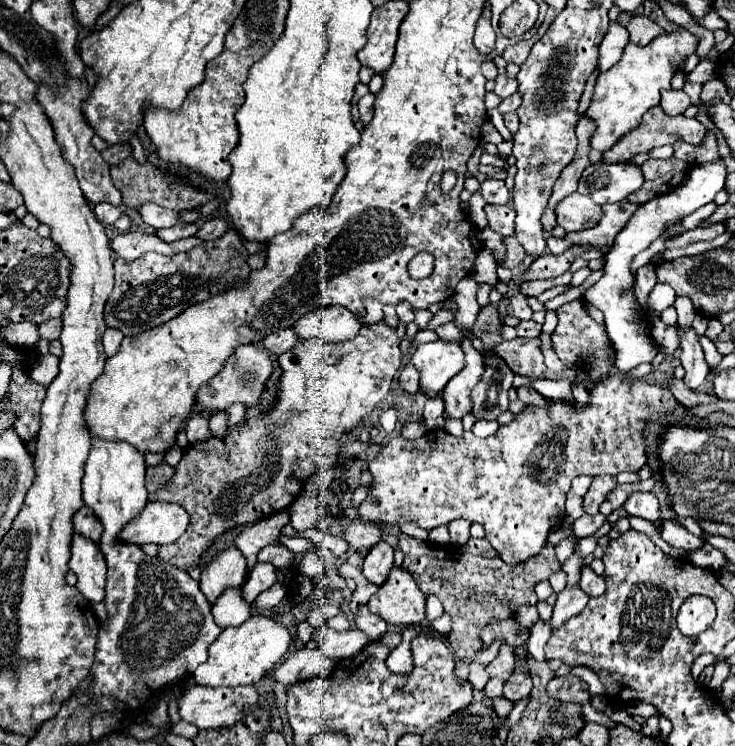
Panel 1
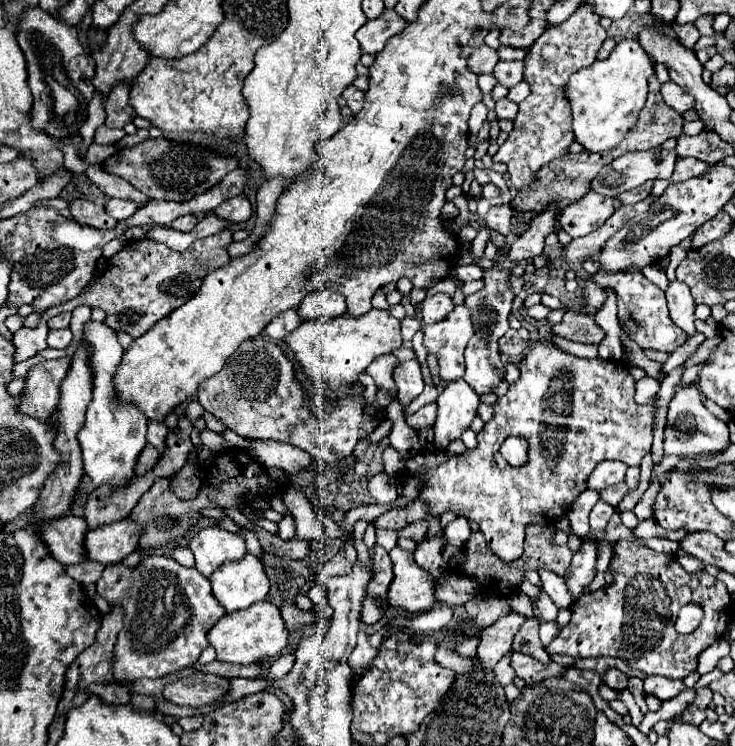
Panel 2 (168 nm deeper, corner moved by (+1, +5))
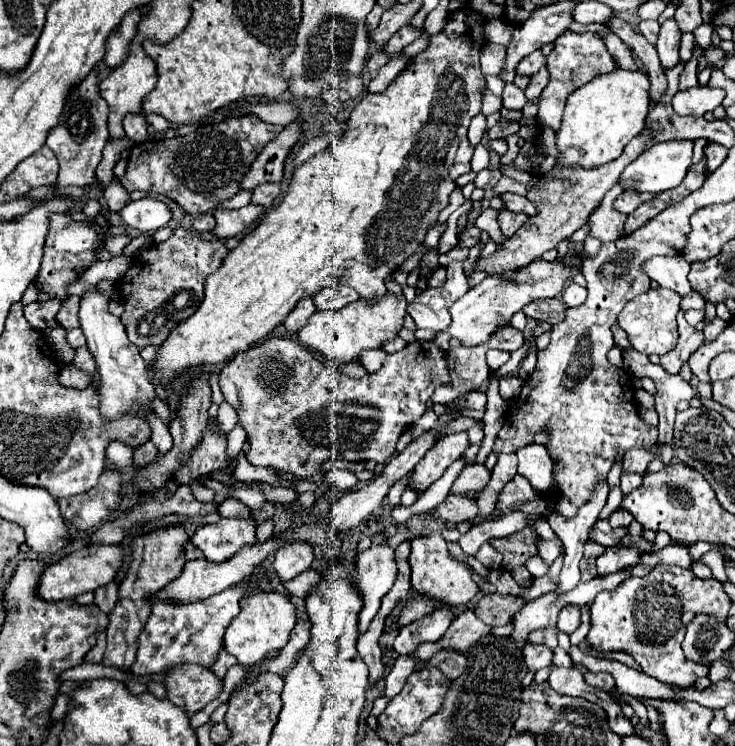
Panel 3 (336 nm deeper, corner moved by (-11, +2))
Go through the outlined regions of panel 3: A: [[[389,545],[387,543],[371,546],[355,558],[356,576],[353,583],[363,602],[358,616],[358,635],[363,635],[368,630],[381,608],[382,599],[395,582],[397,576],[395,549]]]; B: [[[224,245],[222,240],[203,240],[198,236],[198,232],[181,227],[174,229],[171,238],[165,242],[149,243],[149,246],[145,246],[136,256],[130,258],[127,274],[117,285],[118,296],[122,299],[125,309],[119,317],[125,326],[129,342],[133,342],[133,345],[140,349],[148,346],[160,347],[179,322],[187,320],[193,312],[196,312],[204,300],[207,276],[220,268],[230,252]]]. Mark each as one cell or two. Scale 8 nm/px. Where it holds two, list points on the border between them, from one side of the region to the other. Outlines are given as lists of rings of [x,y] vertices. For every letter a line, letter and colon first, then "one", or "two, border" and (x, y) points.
A: one
B: one

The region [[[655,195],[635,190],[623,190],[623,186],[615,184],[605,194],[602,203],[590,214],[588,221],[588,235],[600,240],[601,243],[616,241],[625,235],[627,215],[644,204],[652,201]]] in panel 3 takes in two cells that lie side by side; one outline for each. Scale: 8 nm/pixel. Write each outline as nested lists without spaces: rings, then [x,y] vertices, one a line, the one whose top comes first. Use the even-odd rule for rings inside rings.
[[[615,184],[611,190],[605,194],[602,203],[590,214],[588,221],[588,235],[600,240],[601,243],[616,241],[625,235],[625,223],[627,215],[616,210],[614,203],[623,192],[623,186]]]
[[[623,190],[622,194],[618,196],[614,207],[619,210],[620,213],[630,215],[633,210],[636,210],[644,204],[644,202],[652,201],[655,195],[645,192],[635,192],[635,190]]]

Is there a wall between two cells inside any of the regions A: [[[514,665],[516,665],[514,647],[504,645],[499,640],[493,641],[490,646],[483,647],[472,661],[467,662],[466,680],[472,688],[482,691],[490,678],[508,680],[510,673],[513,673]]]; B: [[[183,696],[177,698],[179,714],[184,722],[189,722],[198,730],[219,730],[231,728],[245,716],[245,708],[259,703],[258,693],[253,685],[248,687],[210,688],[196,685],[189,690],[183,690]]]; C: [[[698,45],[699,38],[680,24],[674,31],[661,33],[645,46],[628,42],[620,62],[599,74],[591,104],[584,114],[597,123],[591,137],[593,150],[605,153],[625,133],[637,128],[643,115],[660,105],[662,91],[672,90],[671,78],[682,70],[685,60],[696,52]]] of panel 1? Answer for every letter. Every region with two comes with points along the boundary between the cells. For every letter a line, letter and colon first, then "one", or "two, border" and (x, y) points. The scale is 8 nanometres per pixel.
A: two, border (502, 643), (494, 657), (484, 668), (490, 677)
B: one
C: one

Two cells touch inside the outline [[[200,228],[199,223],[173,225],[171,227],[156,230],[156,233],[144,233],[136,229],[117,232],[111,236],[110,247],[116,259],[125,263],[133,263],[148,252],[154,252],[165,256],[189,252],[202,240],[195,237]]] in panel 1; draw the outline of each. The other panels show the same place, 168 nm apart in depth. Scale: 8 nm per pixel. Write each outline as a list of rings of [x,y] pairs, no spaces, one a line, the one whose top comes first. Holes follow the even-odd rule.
[[[199,223],[173,225],[171,227],[156,230],[156,236],[158,236],[159,239],[164,240],[167,243],[176,242],[176,240],[195,236],[195,233],[199,228]]]
[[[136,229],[117,232],[111,236],[110,247],[116,259],[124,260],[125,263],[133,263],[141,256],[148,252],[154,252],[165,256],[175,255],[182,252],[189,252],[198,244],[202,244],[202,240],[197,237],[187,237],[176,242],[167,243],[159,239],[156,233],[144,233]]]

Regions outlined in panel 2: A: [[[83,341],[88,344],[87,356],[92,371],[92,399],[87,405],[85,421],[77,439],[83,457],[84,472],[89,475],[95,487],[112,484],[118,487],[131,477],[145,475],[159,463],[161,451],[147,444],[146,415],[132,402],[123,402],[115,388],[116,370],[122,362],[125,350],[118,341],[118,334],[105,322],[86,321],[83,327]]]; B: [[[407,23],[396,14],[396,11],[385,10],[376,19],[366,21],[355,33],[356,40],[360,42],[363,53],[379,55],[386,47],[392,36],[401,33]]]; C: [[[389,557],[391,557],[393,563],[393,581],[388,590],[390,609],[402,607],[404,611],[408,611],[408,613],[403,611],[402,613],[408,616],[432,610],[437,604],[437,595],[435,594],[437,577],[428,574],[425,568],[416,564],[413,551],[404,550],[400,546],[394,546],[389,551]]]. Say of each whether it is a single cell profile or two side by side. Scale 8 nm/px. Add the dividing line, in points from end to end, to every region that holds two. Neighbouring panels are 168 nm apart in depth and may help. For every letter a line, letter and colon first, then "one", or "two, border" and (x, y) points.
A: two, border (147, 444), (137, 455), (133, 466), (135, 475)
B: one
C: one

